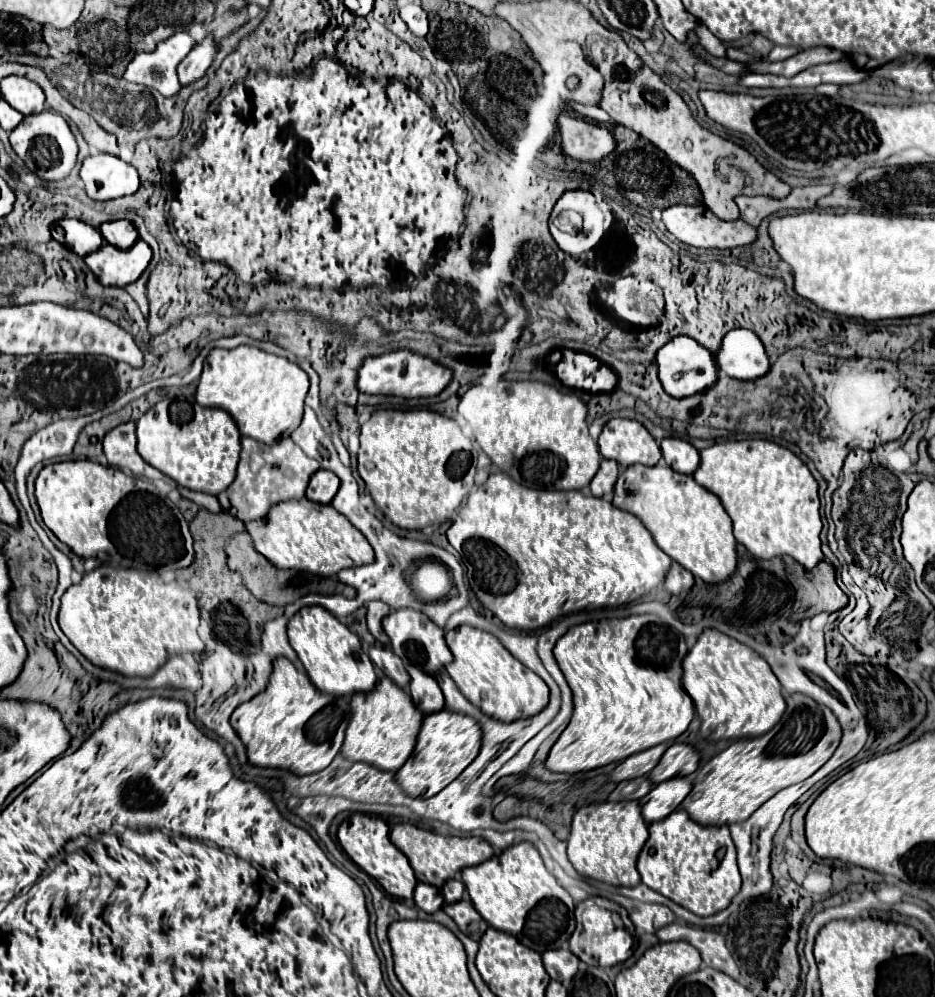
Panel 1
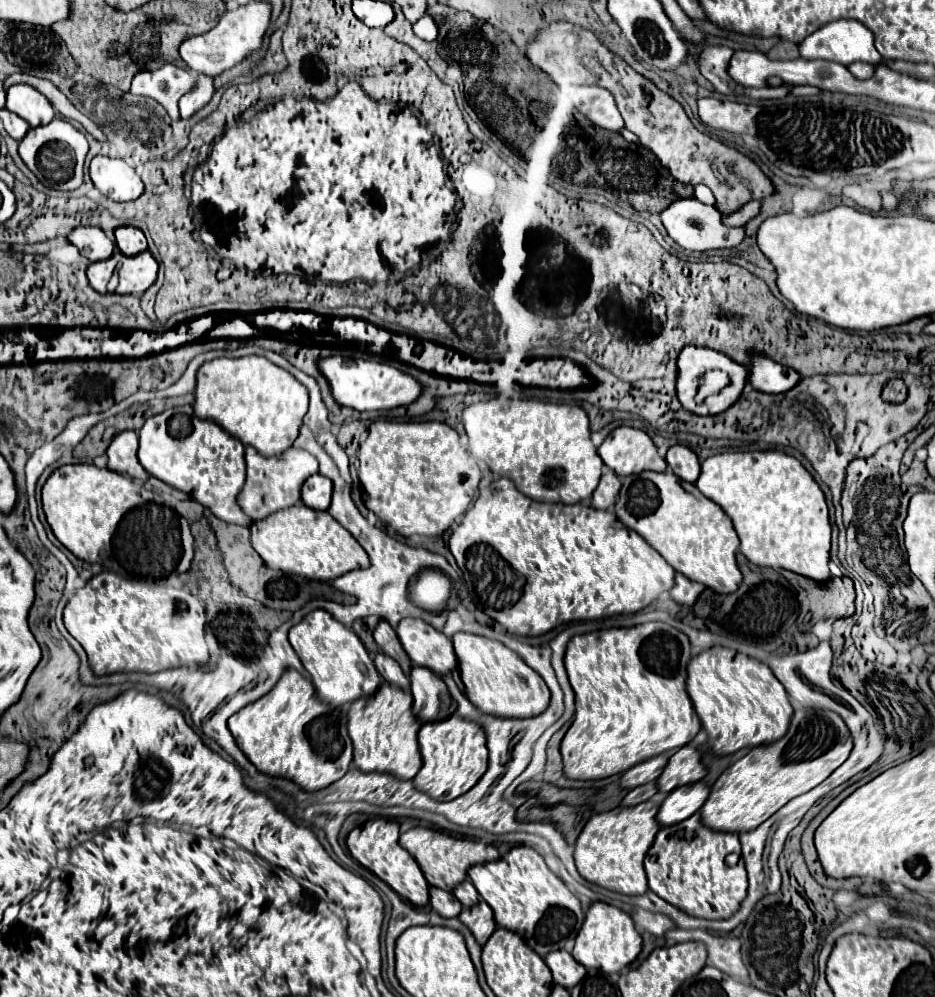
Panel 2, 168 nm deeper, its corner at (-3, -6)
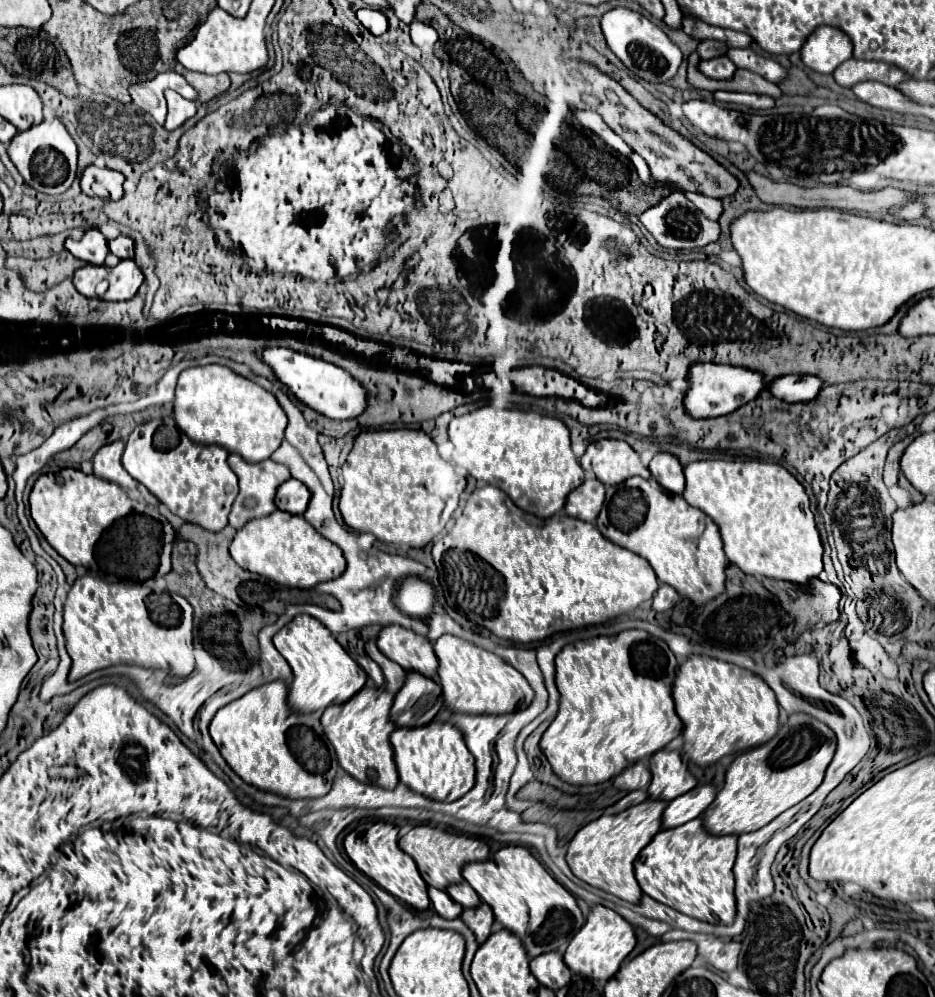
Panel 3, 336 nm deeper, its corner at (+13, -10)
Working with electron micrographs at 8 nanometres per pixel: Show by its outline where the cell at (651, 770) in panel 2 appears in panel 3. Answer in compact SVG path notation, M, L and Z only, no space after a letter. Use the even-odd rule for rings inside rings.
M642 759L630 767L626 767L616 779L614 779L614 787L622 789L622 791L634 791L634 789L648 789L650 783L650 771L648 771L648 763L650 759Z

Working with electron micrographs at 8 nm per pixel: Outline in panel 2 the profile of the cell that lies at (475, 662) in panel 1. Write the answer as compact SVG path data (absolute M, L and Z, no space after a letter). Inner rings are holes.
M456 633L452 643L458 657L452 679L482 713L492 713L496 717L534 717L548 707L550 691L542 677L504 643L472 633Z

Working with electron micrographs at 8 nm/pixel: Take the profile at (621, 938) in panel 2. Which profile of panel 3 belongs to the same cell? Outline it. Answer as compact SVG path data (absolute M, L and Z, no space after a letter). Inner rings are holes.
M594 905L586 917L584 927L580 931L576 931L570 945L566 947L564 963L571 971L573 981L587 977L608 981L614 977L620 963L634 949L634 945L636 945L636 937L634 937L632 925L626 919L622 919L618 913L614 913L612 909Z

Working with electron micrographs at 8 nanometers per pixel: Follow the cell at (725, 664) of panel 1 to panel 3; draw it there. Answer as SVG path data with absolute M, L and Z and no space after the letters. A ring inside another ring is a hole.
M692 655L678 667L674 679L676 713L684 723L684 753L706 767L724 755L768 743L778 733L778 703L774 691L752 671L706 655Z

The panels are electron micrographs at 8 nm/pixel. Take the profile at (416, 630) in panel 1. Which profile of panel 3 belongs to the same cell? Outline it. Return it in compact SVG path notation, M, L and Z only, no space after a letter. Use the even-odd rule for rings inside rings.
M388 625L380 631L376 645L390 661L398 663L404 671L416 671L438 681L438 657L426 637L400 625Z

